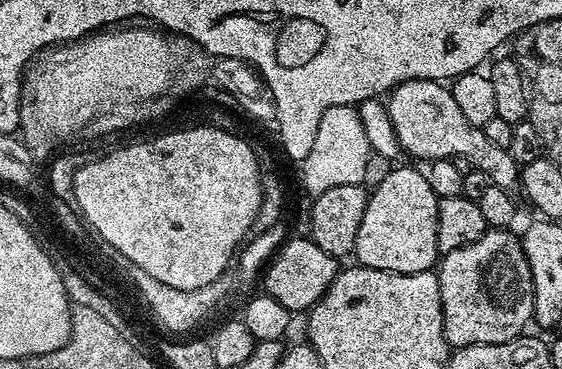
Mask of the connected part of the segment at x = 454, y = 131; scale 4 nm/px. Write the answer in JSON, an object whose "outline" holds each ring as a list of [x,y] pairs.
{"outline":[[[411,79],[392,89],[386,101],[392,128],[401,150],[414,157],[431,161],[453,156],[466,157],[473,170],[486,173],[489,182],[498,188],[515,190],[519,186],[520,165],[507,150],[487,140],[483,128],[470,125],[459,111],[451,88],[432,79]]]}

